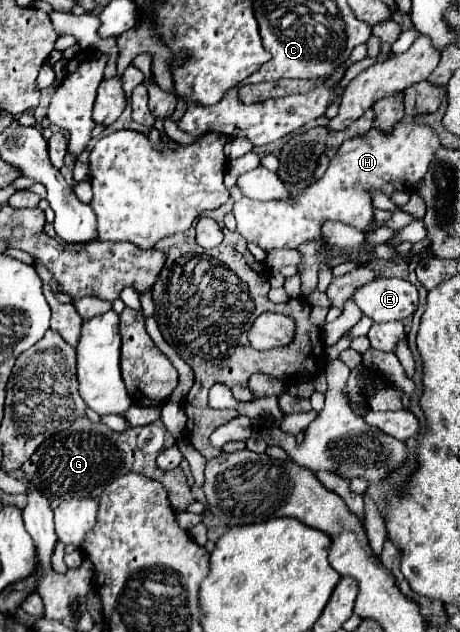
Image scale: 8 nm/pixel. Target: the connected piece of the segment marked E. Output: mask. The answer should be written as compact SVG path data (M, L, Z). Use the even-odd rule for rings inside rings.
M375 279L355 291L353 299L373 321L401 321L419 307L417 289L403 279Z

